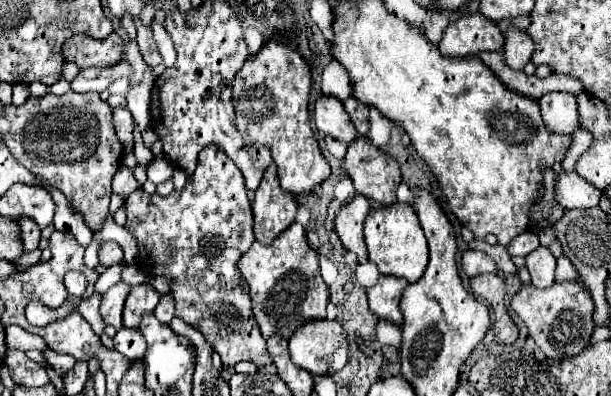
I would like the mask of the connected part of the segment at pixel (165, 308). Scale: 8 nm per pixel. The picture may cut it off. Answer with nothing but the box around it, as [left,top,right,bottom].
[153,294,175,324]

